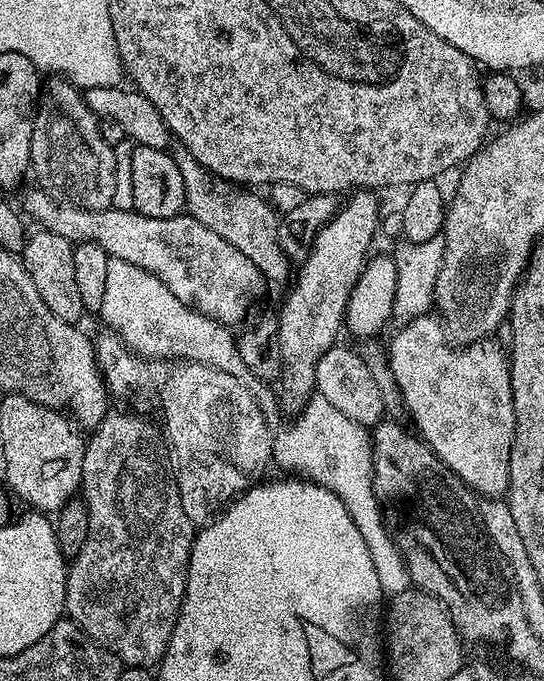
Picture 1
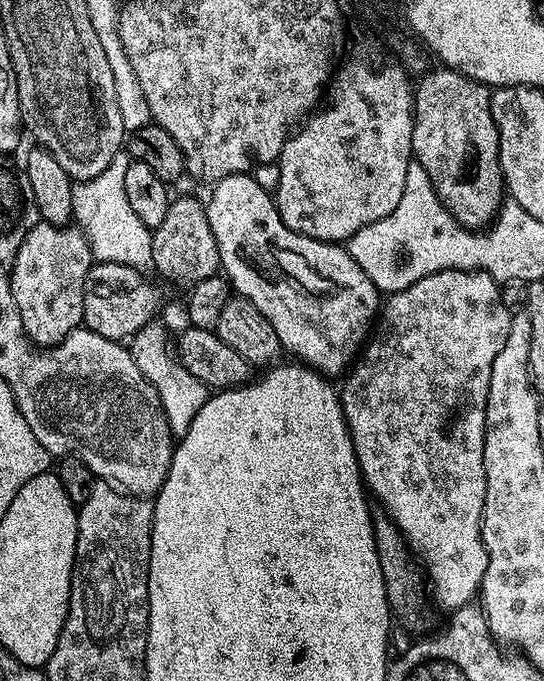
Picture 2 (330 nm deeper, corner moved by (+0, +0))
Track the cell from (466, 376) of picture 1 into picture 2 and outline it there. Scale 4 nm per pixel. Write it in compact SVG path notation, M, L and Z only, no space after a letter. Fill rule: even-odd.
M444 268L441 272L432 272L428 276L424 276L418 282L414 282L410 286L406 286L406 290L401 292L393 292L383 301L382 311L378 316L378 323L375 325L374 331L371 333L370 339L367 341L366 347L359 353L358 359L351 365L350 371L347 373L348 381L345 382L344 388L342 384L342 391L340 392L340 404L344 407L344 417L348 423L348 431L352 432L356 436L356 442L359 445L358 451L356 451L356 457L360 463L360 471L363 473L363 477L367 485L375 485L376 489L379 489L380 496L384 496L385 504L391 504L394 502L394 511L396 513L396 519L400 520L400 524L403 525L404 531L408 532L405 539L408 541L411 551L415 553L417 557L422 561L424 559L423 567L426 569L426 576L432 579L432 588L436 591L436 600L442 607L448 608L447 610L455 610L473 603L477 599L480 584L484 581L484 575L486 574L486 566L488 565L488 551L486 546L480 541L480 523L482 522L482 506L486 502L486 466L484 465L484 431L486 430L486 400L488 398L488 391L490 390L490 370L494 367L494 358L498 358L498 350L502 350L502 346L506 343L506 334L510 334L510 326L514 319L513 313L508 313L508 308L504 305L504 300L500 297L501 285L492 277L489 272L481 272L479 270L469 270L466 268ZM380 324L380 325L379 325ZM368 348L368 349L367 349ZM360 360L360 361L359 361ZM352 372L352 373L351 373ZM392 483L400 484L396 488L395 492L392 489ZM420 556L421 557L420 557ZM428 567L428 572L427 568Z

